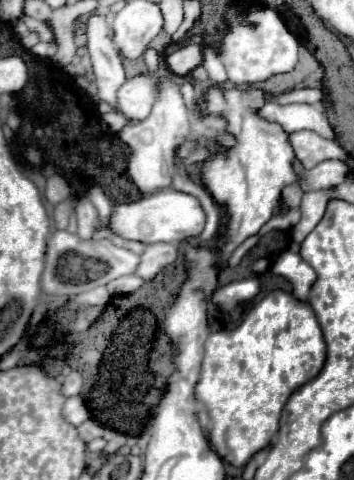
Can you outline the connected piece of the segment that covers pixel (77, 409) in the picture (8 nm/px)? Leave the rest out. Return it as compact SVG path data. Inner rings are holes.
M81 395L77 397L69 397L65 401L65 407L63 407L63 417L65 421L69 421L71 425L81 425L83 421L89 419L89 409L85 405L85 399Z

